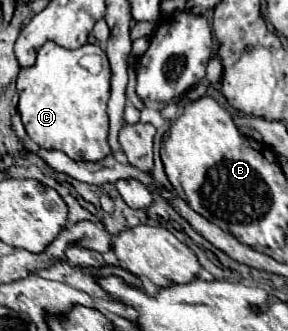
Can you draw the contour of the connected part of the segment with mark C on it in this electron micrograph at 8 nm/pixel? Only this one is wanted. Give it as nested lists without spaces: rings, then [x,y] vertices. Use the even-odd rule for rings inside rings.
[[[45,42],[45,46],[37,54],[37,62],[33,68],[21,70],[17,80],[19,90],[18,112],[21,112],[23,126],[27,136],[37,142],[41,148],[47,150],[63,150],[73,160],[89,160],[97,162],[109,156],[107,132],[109,132],[109,118],[107,118],[107,100],[109,100],[109,62],[105,58],[105,50],[99,44],[85,44],[77,50],[67,50],[57,46],[55,42]],[[85,54],[97,54],[101,58],[101,72],[91,74],[87,68],[79,64]]]

